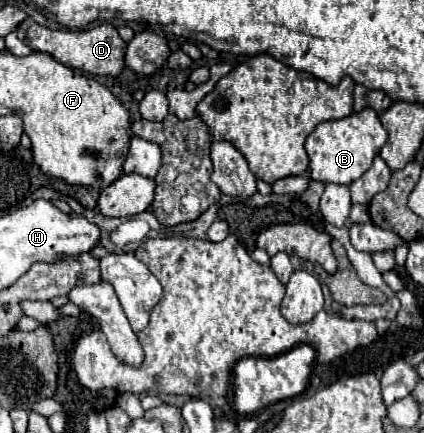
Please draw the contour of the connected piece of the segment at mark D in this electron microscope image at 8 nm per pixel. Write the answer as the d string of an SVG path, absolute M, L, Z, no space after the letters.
M31 24L27 30L27 38L25 44L37 52L47 52L51 54L55 60L59 60L61 64L75 68L75 70L83 70L89 74L99 74L99 76L119 76L125 62L125 42L121 40L121 36L117 34L113 24L101 24L89 30L51 30L39 24Z

